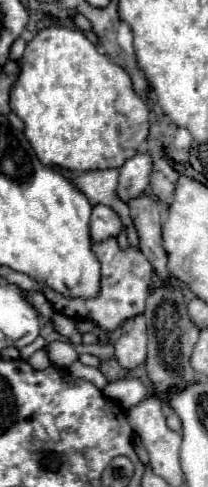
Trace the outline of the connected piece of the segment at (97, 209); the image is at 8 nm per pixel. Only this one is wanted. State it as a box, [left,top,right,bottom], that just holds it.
[89,204,123,242]

